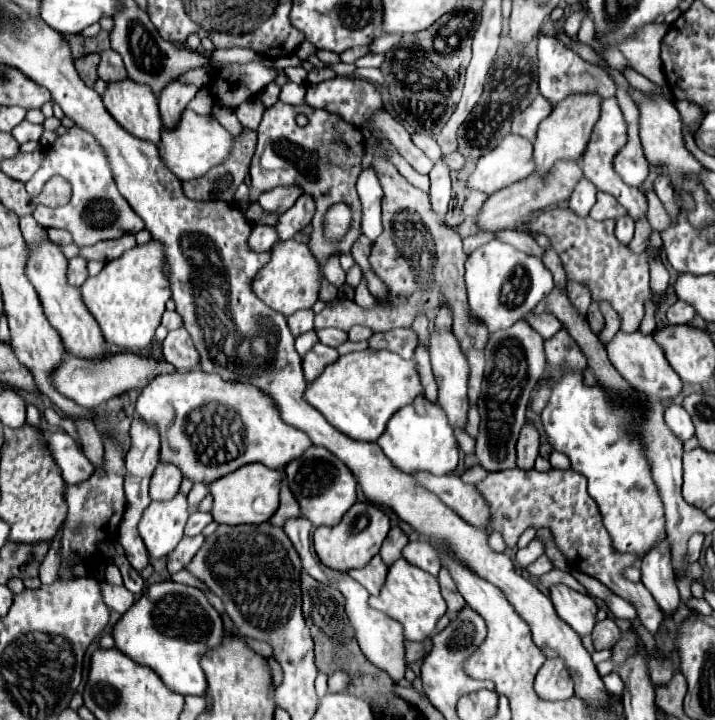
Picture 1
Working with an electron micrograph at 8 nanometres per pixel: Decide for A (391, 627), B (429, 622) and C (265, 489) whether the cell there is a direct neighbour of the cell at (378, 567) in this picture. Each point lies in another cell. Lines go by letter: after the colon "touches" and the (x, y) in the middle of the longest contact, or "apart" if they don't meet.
A: touches (359, 583)
B: touches (383, 584)
C: apart

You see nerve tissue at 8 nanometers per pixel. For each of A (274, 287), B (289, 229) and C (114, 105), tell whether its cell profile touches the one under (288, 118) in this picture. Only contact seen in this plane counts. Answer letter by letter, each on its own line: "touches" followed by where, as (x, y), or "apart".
A: touches (314, 255)
B: touches (314, 202)
C: apart

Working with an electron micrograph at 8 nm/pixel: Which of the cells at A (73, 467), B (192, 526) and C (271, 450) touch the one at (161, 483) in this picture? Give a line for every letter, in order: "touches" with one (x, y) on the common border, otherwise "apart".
A: apart
B: apart
C: touches (174, 464)

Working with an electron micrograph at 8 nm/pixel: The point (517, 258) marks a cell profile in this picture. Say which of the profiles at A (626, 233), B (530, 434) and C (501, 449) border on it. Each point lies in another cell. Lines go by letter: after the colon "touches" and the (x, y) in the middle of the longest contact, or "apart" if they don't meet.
A: apart
B: apart
C: touches (507, 327)

